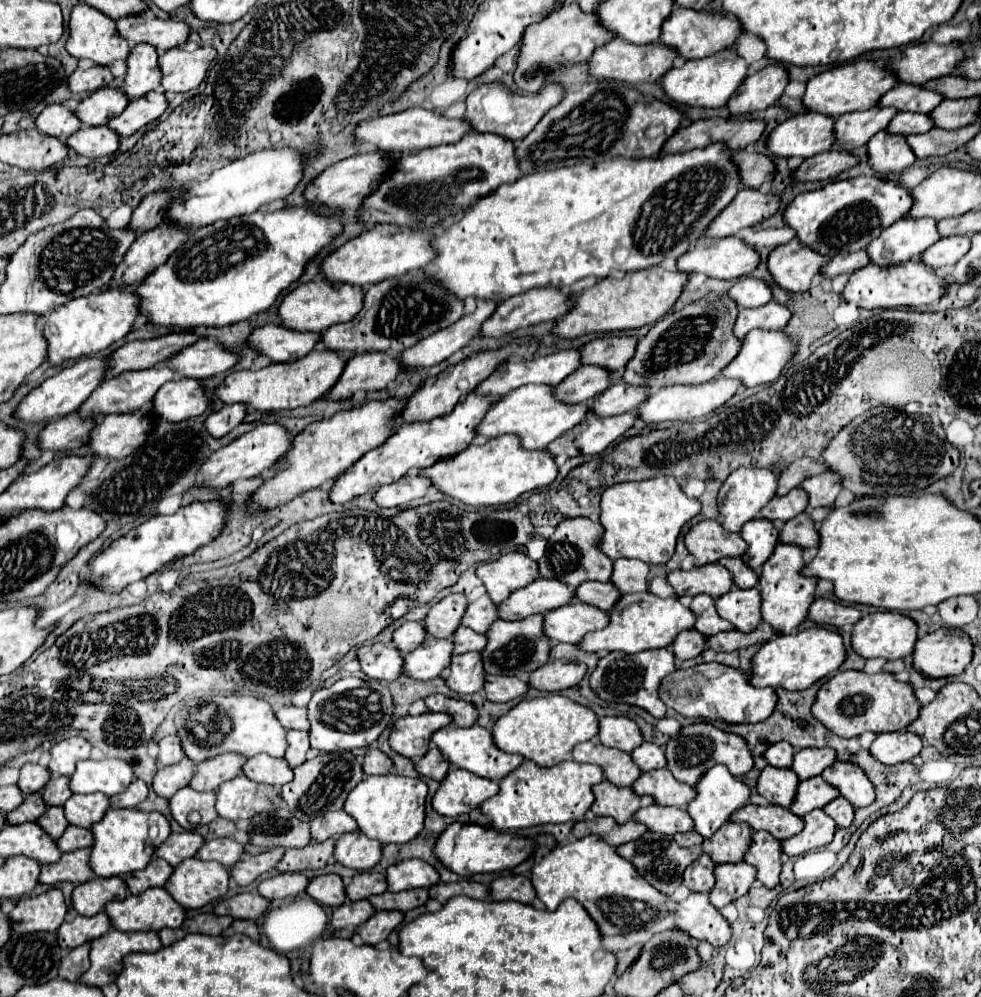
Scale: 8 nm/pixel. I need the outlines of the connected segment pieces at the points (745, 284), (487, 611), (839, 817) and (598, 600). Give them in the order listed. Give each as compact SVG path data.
M745 277L737 281L727 293L739 303L739 307L747 307L747 309L767 305L773 299L771 287L763 279L755 279L755 277Z
M483 595L475 601L471 601L463 613L461 625L477 631L477 633L485 633L487 627L497 619L495 615L495 603L491 603L489 595Z
M837 797L831 803L827 803L823 807L823 811L837 823L837 827L849 827L851 821L853 821L853 811L855 809L847 801L843 801L841 797Z
M585 581L575 589L575 599L593 607L599 607L603 611L611 609L621 593L615 589L613 583L595 583L595 581Z

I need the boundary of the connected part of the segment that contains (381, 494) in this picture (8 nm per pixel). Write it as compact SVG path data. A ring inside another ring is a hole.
M407 473L399 481L379 487L379 491L375 493L375 501L381 507L407 505L409 501L423 497L431 487L433 483L429 477L419 475L419 473Z

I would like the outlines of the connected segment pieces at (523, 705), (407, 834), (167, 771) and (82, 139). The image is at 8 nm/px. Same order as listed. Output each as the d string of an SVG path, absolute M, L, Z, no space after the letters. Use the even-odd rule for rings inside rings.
M547 695L523 699L521 703L517 703L509 713L497 719L497 723L491 729L491 735L495 739L495 747L499 747L501 751L523 755L539 767L553 767L569 759L571 749L577 743L597 737L597 721L599 719L591 709L573 703L563 695Z
M383 775L365 777L347 797L343 811L347 811L359 825L359 831L379 843L407 843L419 835L425 819L427 785L421 779Z
M187 757L181 759L179 763L175 763L175 765L161 767L153 777L153 791L159 797L169 799L171 795L175 795L177 789L189 785L193 773L195 773L195 763Z
M81 127L77 133L65 139L65 145L77 155L103 157L113 155L119 147L119 137L109 127Z

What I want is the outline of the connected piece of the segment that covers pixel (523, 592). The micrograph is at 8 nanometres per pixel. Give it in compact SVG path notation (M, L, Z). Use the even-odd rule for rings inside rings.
M537 579L531 585L513 591L497 605L497 615L503 621L519 621L529 615L547 613L561 605L571 603L571 591L557 579Z

